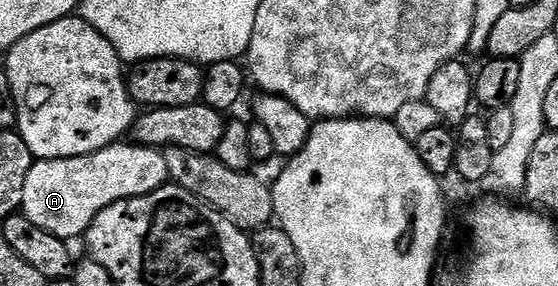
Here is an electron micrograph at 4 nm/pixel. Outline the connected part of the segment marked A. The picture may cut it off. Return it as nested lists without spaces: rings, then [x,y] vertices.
[[[123,145],[106,146],[85,156],[32,161],[29,168],[29,176],[25,176],[22,214],[29,220],[33,220],[33,224],[37,224],[37,228],[45,228],[45,232],[49,232],[58,238],[72,240],[71,238],[77,237],[78,234],[79,237],[86,235],[87,229],[93,224],[93,220],[101,212],[105,212],[105,208],[109,208],[126,198],[145,196],[149,192],[159,190],[168,185],[167,163],[169,158],[168,155],[163,155],[166,153],[150,146]]]

